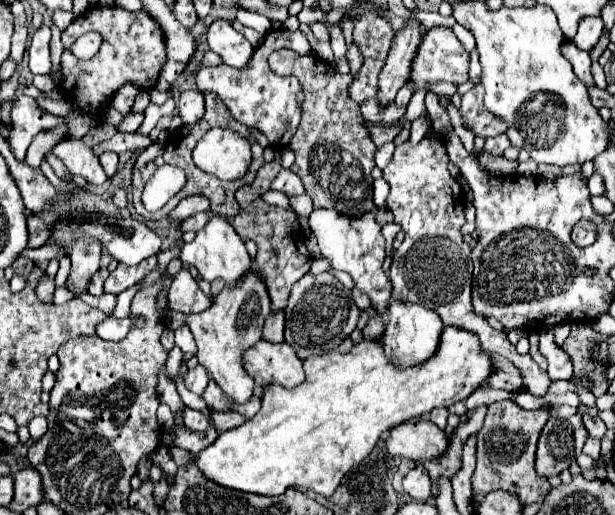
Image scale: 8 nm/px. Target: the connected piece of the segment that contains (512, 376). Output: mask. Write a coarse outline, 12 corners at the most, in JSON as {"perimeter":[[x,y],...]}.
{"perimeter":[[491,354],[491,388],[523,392],[521,372],[503,356]]}

